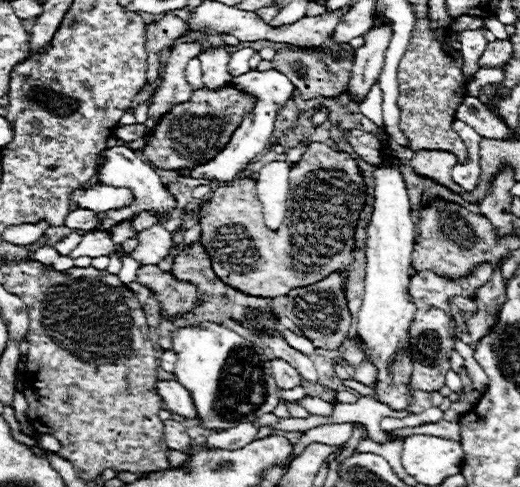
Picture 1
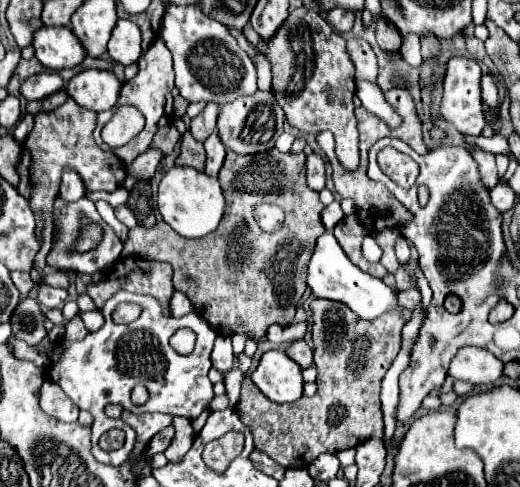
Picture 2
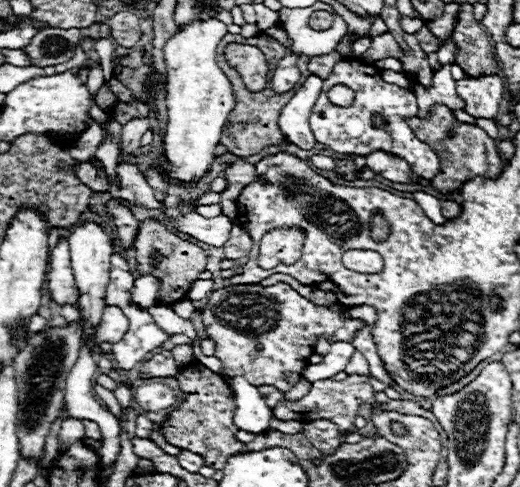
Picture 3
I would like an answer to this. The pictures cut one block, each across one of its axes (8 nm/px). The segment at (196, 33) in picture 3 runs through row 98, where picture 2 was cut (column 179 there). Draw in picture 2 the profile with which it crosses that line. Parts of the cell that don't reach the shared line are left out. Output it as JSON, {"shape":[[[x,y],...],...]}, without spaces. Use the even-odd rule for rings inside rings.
{"shape":[[[172,166],[158,188],[158,210],[166,224],[170,224],[184,238],[202,238],[212,232],[224,214],[224,194],[218,178],[198,172],[190,166]]]}

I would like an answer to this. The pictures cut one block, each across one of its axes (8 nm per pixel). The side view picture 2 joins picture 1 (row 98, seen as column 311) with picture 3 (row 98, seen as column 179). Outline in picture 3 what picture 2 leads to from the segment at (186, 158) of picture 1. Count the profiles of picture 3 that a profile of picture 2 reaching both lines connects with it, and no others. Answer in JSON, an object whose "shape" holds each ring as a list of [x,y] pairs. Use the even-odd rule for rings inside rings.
{"shape":[[[222,54],[222,70],[224,74],[228,76],[228,80],[232,82],[232,90],[234,90],[234,98],[236,98],[236,108],[228,114],[228,120],[226,120],[226,126],[222,130],[222,144],[228,148],[228,152],[236,154],[236,156],[250,156],[250,154],[258,154],[262,152],[262,148],[266,144],[280,144],[282,140],[286,140],[286,136],[280,132],[278,128],[278,116],[280,116],[280,110],[284,108],[284,104],[294,96],[294,92],[302,86],[302,82],[310,76],[306,64],[308,64],[308,56],[300,56],[300,72],[302,72],[302,80],[298,82],[298,86],[294,90],[288,90],[284,94],[276,94],[274,90],[262,90],[262,92],[250,92],[246,90],[244,82],[242,82],[242,76],[226,62],[224,54]]]}

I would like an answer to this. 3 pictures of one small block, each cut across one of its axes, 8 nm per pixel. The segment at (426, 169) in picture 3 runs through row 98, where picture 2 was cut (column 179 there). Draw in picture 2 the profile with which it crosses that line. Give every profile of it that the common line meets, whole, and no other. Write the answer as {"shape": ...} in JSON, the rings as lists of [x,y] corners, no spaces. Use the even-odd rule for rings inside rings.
{"shape":[[[118,290],[114,296],[110,296],[110,306],[106,304],[104,312],[104,324],[98,332],[90,332],[84,340],[80,342],[68,342],[62,338],[62,346],[66,348],[62,360],[58,366],[52,370],[54,376],[58,376],[58,384],[62,390],[70,396],[70,400],[80,408],[88,410],[94,416],[92,424],[92,454],[98,462],[110,464],[110,466],[120,466],[126,462],[134,448],[136,432],[126,426],[118,418],[108,418],[104,414],[106,404],[120,404],[122,408],[130,412],[164,412],[170,416],[200,416],[202,412],[210,412],[210,402],[214,398],[213,384],[208,380],[208,370],[212,366],[210,362],[210,352],[216,340],[216,330],[210,328],[210,324],[190,312],[182,318],[166,316],[162,312],[160,302],[154,296],[144,296],[144,294],[132,294],[126,290]],[[120,302],[136,302],[144,306],[140,318],[128,326],[116,326],[112,322],[112,312]],[[154,310],[154,312],[152,312]],[[180,328],[192,328],[196,332],[196,346],[188,356],[178,354],[170,346],[170,336],[180,330]],[[152,368],[156,374],[152,374]],[[148,376],[148,378],[146,378]],[[140,378],[140,380],[138,380]],[[142,382],[148,392],[150,400],[144,406],[134,406],[130,402],[130,392],[132,388]],[[110,428],[120,428],[126,432],[126,444],[120,450],[104,452],[98,446],[98,438],[108,432]]]}

